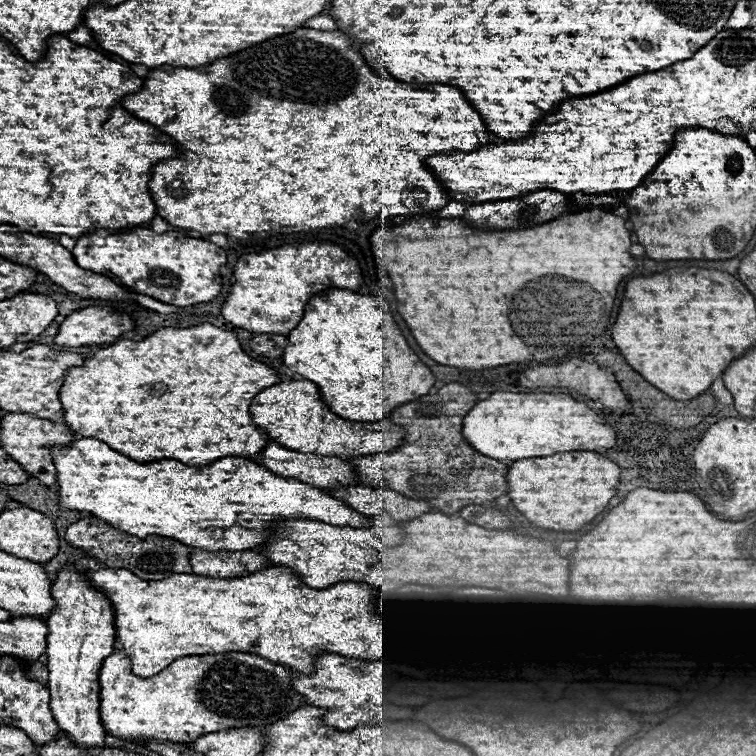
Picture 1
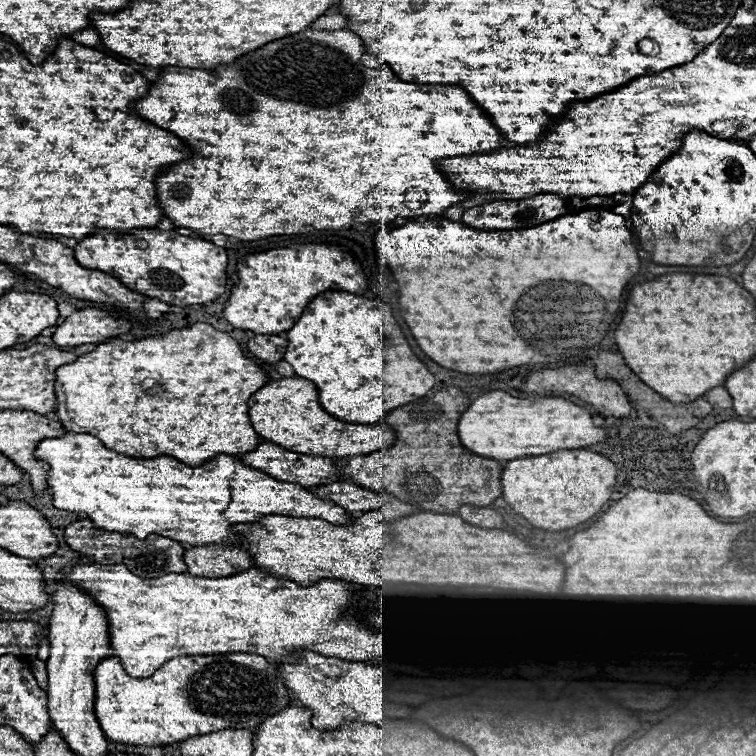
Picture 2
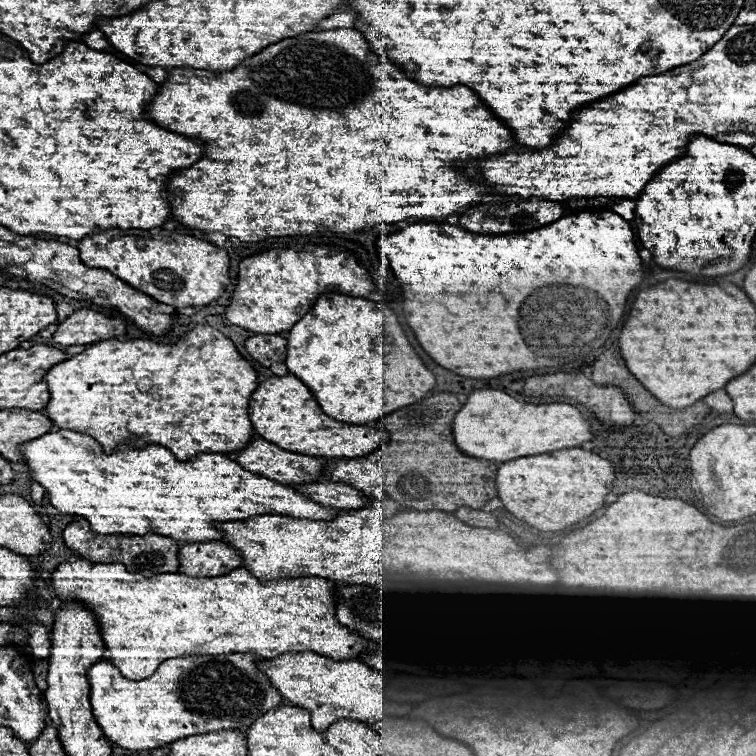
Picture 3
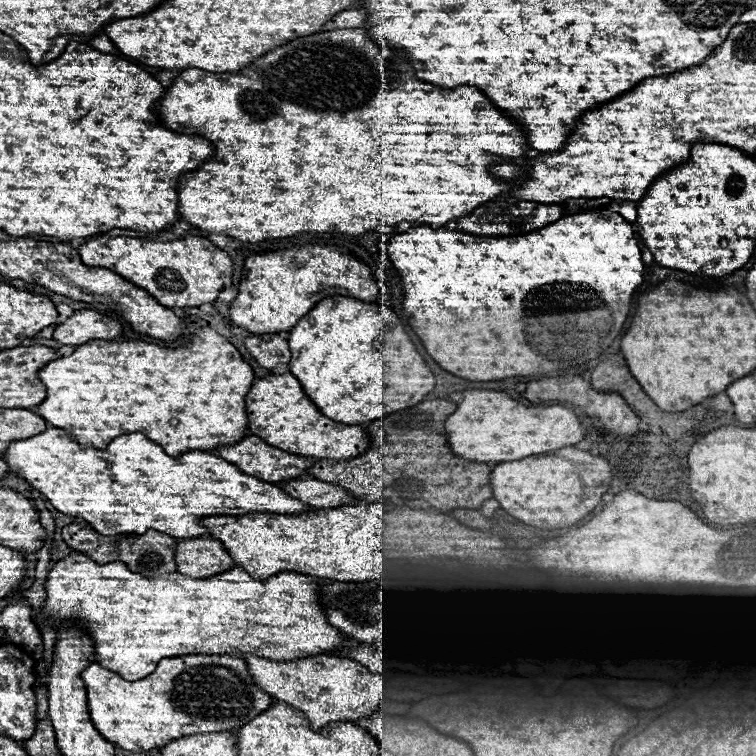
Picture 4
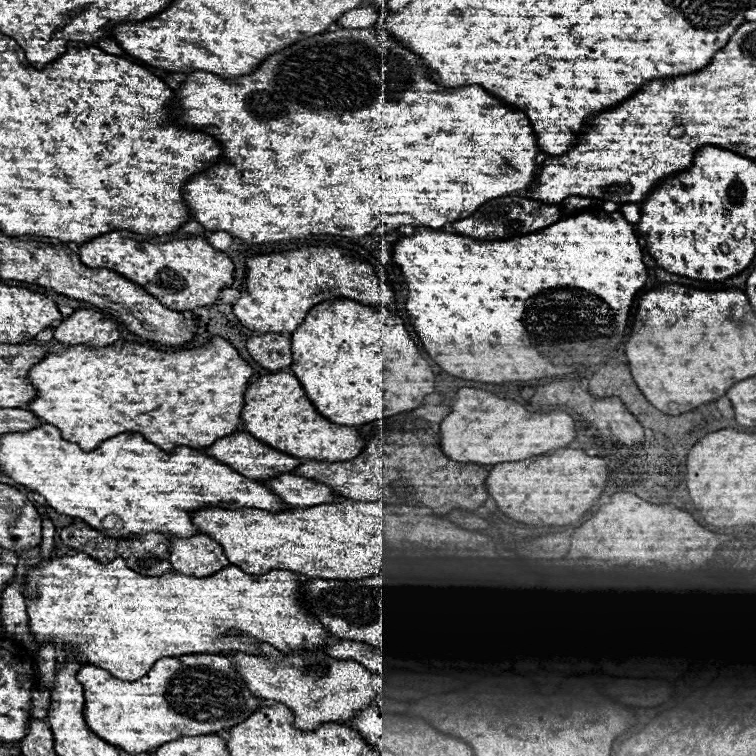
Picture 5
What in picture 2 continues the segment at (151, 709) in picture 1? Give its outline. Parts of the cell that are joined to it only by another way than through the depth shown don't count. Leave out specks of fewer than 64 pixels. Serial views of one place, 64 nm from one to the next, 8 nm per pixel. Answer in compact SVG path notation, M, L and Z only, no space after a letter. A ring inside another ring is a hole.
M230 652L230 654L214 654L214 656L180 656L168 660L148 678L132 678L122 672L122 664L116 658L104 658L94 668L94 684L96 684L96 718L104 730L104 734L120 744L132 746L164 746L176 744L180 740L188 740L200 734L212 734L226 728L246 728L254 730L264 718L288 708L292 698L284 684L276 678L274 664L266 662L266 658L248 652Z

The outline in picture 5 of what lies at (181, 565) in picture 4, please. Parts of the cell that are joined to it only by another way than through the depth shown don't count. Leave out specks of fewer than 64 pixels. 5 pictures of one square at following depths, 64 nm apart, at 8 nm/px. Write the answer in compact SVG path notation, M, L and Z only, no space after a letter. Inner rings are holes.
M194 534L190 538L170 538L170 564L176 574L188 574L194 578L212 576L214 572L230 566L222 546L206 534Z

